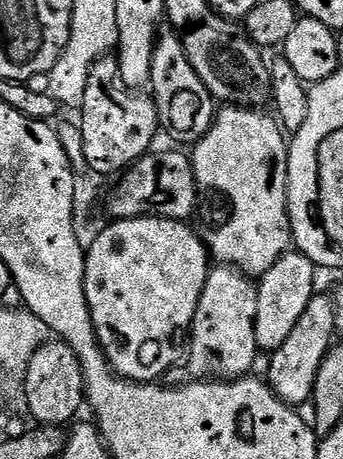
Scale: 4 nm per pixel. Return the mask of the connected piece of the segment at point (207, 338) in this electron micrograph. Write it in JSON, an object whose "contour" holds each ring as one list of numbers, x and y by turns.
{"contour":[[216,266,209,271,206,286,202,286,202,298,198,298,198,310,194,310,190,343,186,348,192,380,239,378,253,371,252,363,258,357,255,334,257,287,257,281,239,267]]}

